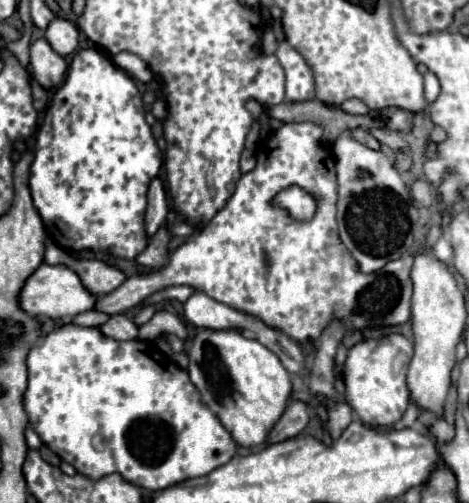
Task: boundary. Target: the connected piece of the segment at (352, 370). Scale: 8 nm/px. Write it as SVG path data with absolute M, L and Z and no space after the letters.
M392 334L380 340L364 340L356 344L346 358L344 384L346 402L356 410L364 424L390 426L402 418L410 402L410 390L406 386L406 370L410 364L412 342L400 334Z

